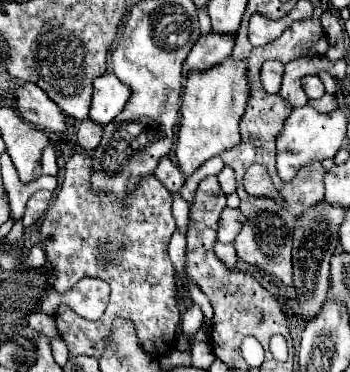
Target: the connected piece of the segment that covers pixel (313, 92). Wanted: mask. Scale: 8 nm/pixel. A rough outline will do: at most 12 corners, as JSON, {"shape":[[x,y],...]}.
{"shape":[[305,76],[303,90],[307,98],[325,94],[319,76]]}

